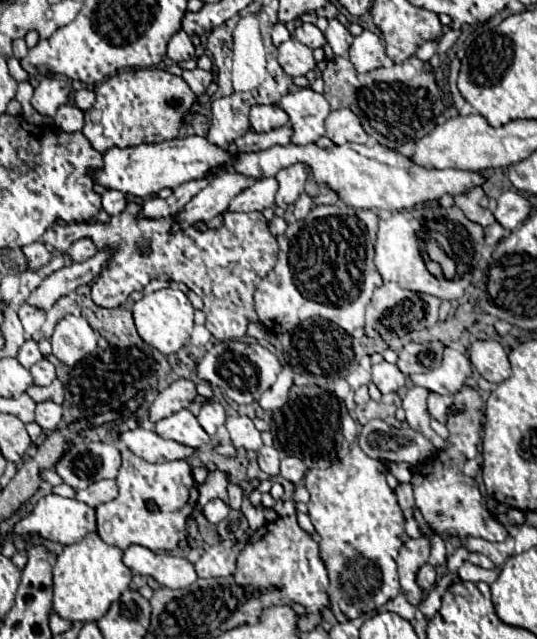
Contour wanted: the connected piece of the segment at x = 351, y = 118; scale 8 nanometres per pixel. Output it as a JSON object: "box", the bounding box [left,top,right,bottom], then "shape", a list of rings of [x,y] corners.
{"box":[325,109,369,145],"shape":[[[351,109],[331,111],[329,117],[325,119],[325,127],[327,127],[327,137],[335,145],[343,145],[343,143],[349,143],[349,141],[367,143],[367,139],[369,139],[369,135],[361,127],[355,113],[351,113]]]}

